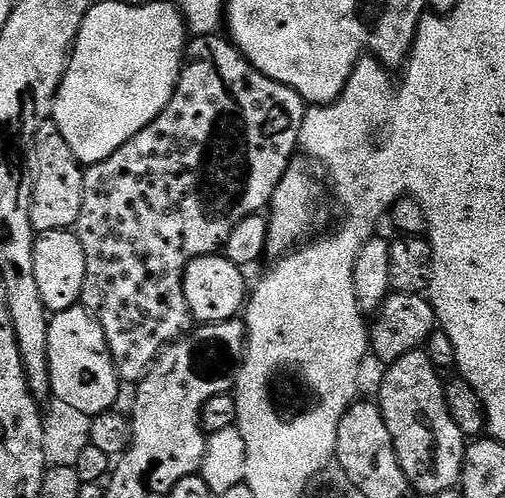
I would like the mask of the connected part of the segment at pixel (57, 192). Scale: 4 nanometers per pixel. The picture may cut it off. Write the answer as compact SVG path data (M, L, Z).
M52 120L43 123L35 139L33 159L33 203L31 204L31 224L37 234L52 230L68 230L76 227L83 204L83 167L76 156L67 148L67 140L59 132Z

